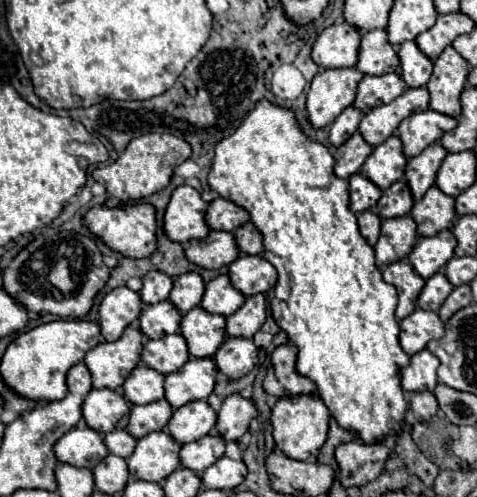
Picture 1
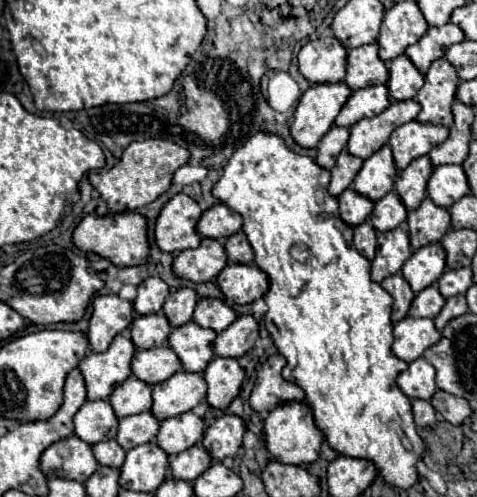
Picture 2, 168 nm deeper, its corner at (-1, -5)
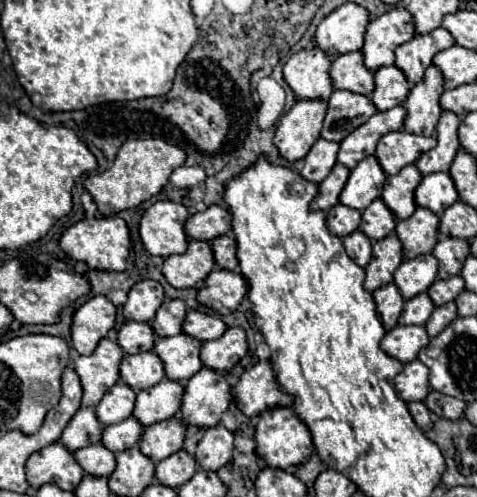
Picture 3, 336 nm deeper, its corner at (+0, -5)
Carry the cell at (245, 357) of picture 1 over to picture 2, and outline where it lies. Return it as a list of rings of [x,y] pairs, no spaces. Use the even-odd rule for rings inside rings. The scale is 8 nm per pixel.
[[[215,357],[203,371],[203,379],[207,381],[205,401],[209,407],[225,409],[239,395],[243,377],[245,373],[239,367],[237,359]]]

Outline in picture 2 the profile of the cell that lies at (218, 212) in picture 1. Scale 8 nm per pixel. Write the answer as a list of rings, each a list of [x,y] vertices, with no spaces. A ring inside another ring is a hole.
[[[217,203],[201,215],[201,219],[197,223],[197,233],[201,237],[227,239],[229,235],[241,231],[241,225],[243,225],[243,219],[239,213],[235,213],[233,209],[229,209],[223,203]]]

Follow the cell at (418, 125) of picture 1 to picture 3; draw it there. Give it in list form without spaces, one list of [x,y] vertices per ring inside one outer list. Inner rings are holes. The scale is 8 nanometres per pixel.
[[[404,129],[386,133],[378,147],[376,147],[376,157],[386,171],[386,175],[396,175],[402,167],[416,163],[418,157],[424,151],[430,151],[436,145],[436,137],[422,137],[408,133]]]

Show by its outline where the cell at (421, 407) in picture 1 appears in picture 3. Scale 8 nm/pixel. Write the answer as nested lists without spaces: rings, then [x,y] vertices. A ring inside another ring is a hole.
[[[408,403],[408,409],[410,409],[410,415],[414,417],[416,425],[422,429],[422,431],[430,431],[432,429],[432,417],[430,417],[430,409],[424,405],[424,403]]]

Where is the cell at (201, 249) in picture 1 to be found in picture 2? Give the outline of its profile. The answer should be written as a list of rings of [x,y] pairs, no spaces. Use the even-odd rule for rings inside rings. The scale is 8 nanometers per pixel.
[[[201,239],[197,249],[187,249],[175,255],[173,273],[193,283],[205,283],[215,279],[225,265],[227,255],[223,243],[217,239]]]

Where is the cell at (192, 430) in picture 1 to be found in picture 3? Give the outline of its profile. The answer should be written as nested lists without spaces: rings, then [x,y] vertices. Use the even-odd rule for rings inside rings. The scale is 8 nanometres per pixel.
[[[172,417],[160,423],[148,425],[144,429],[140,451],[158,463],[170,457],[172,453],[180,451],[184,445],[184,439],[186,439],[186,423],[182,423],[182,419],[178,417]]]

